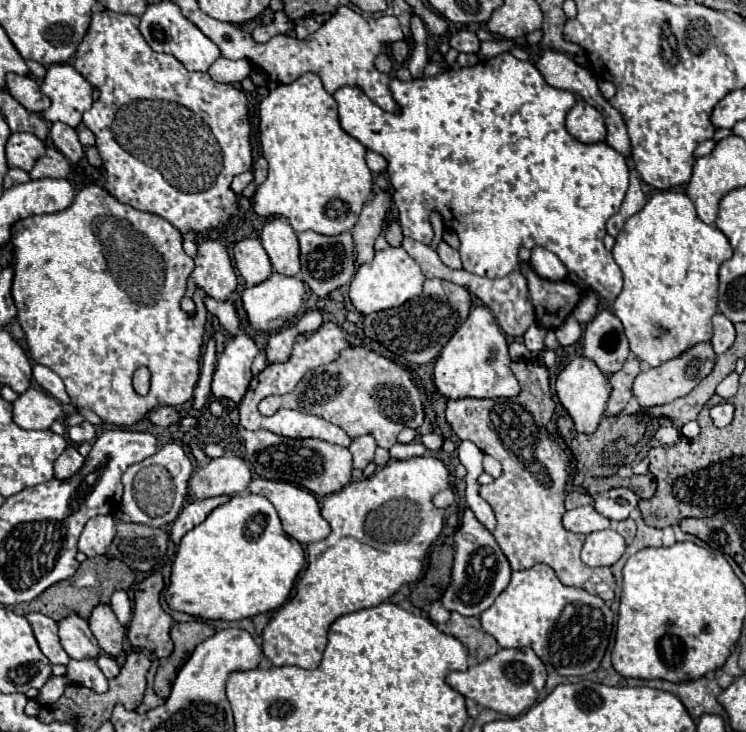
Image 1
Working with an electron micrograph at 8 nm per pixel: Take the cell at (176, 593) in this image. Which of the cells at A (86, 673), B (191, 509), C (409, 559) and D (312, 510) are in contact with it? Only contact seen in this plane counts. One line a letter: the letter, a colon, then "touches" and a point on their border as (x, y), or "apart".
A: apart
B: touches (202, 521)
C: touches (295, 580)
D: touches (278, 516)

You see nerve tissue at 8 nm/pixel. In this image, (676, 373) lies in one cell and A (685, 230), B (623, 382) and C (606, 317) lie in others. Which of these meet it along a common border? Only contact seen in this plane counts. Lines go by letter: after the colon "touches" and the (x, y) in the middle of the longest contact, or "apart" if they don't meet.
A: touches (678, 355)
B: touches (633, 381)
C: apart

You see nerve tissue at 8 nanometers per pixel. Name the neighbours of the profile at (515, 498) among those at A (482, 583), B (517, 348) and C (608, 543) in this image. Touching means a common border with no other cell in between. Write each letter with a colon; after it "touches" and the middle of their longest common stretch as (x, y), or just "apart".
A: touches (502, 551)
B: touches (521, 359)
C: touches (587, 564)

